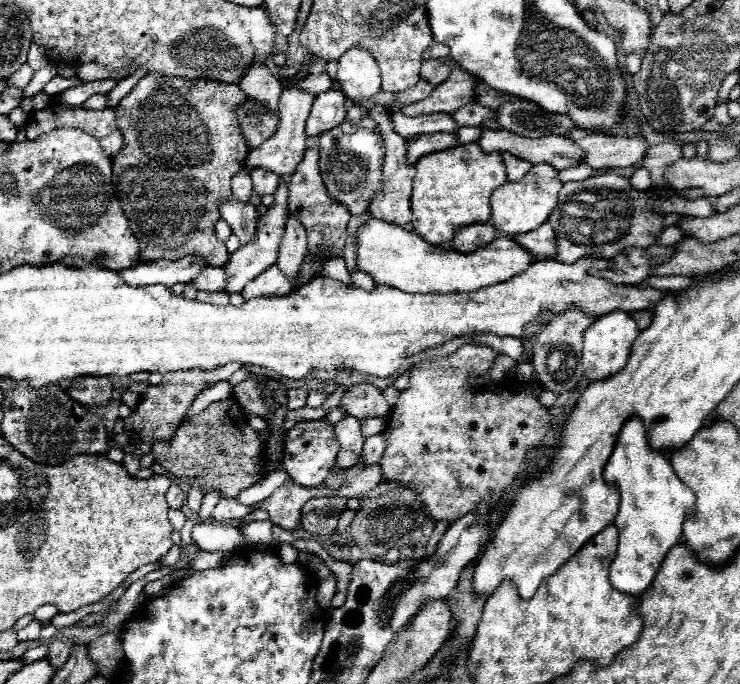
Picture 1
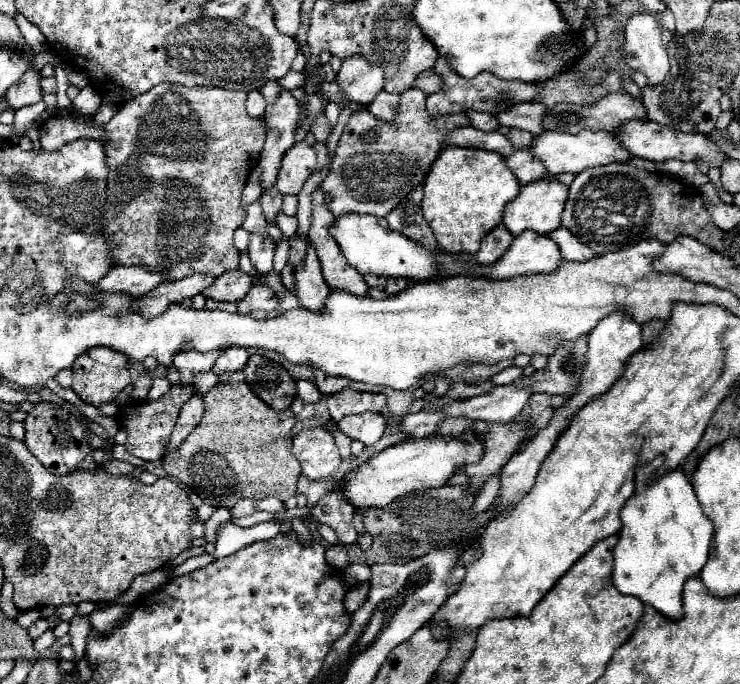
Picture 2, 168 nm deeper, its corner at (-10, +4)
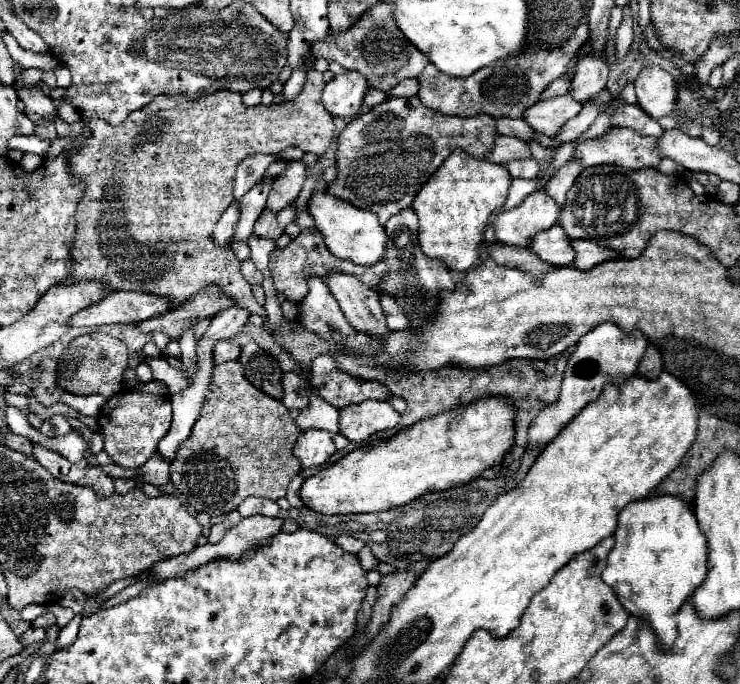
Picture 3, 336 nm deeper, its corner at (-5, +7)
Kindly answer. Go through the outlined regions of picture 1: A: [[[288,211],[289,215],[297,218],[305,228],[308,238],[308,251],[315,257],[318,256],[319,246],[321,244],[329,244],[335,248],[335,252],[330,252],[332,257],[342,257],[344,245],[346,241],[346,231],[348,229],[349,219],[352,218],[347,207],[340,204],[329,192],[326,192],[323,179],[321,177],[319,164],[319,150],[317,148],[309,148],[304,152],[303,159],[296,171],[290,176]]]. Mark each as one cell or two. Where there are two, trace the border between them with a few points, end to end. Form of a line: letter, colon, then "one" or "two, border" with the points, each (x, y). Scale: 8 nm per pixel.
A: one

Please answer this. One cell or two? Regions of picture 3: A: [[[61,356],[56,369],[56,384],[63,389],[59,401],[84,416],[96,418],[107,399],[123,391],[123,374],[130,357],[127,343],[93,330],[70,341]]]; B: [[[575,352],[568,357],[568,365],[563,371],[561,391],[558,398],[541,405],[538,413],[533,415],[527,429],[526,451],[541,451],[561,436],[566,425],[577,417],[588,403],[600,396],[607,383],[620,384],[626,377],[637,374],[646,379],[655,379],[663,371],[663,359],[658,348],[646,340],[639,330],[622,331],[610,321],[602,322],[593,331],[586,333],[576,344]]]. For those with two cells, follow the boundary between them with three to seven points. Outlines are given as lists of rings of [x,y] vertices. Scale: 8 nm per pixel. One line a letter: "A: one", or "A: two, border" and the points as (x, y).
A: two, border (62, 390), (80, 395), (100, 394), (106, 400)
B: two, border (648, 341), (638, 361), (637, 373)

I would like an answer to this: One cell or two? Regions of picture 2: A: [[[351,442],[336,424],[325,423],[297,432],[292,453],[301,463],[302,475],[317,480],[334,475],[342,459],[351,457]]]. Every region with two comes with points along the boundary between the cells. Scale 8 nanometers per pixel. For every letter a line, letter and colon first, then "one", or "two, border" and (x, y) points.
A: two, border (323, 426), (332, 436), (341, 459)

